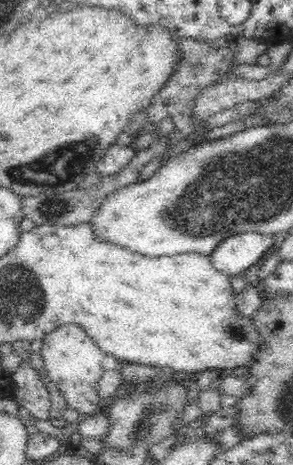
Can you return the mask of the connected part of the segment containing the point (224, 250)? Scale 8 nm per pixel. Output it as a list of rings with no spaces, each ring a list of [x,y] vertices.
[[[240,233],[225,238],[209,254],[211,265],[227,275],[244,273],[274,244],[272,235]]]

